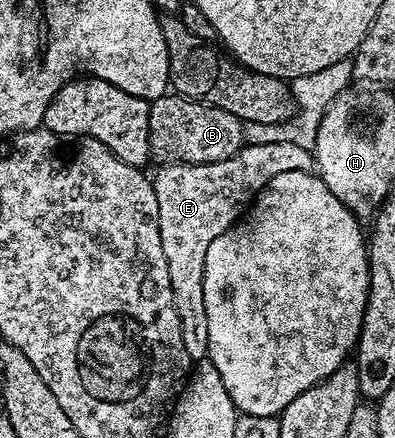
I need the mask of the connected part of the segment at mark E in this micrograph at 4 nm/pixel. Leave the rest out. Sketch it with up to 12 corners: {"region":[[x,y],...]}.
{"region":[[297,143],[244,144],[153,177],[181,339],[207,357],[205,251],[273,175]]}

